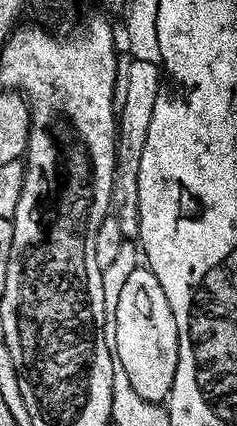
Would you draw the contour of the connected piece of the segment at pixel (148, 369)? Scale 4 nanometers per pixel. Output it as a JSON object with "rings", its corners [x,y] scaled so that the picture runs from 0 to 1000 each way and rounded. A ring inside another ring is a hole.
{"rings":[[[616,627],[561,634],[523,655],[502,690],[481,690],[477,704],[494,711],[477,836],[515,883],[519,876],[536,883],[557,918],[595,939],[700,944],[747,880],[755,789],[747,749],[730,749],[713,702],[696,702],[696,683],[679,664],[662,664],[662,646]]]}

